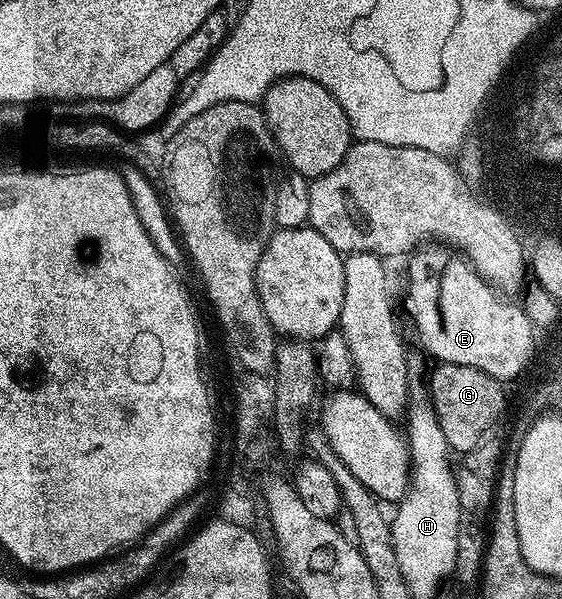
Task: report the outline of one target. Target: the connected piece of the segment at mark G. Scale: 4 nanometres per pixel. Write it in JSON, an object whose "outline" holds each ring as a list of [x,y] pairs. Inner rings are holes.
{"outline":[[[440,362],[435,368],[435,374],[429,380],[429,400],[431,406],[435,409],[437,419],[441,423],[441,431],[445,433],[445,439],[449,447],[459,455],[465,454],[485,435],[485,431],[496,426],[495,422],[501,415],[501,395],[504,386],[489,376],[487,372],[478,371],[475,367],[466,367],[464,364],[445,364]]]}

